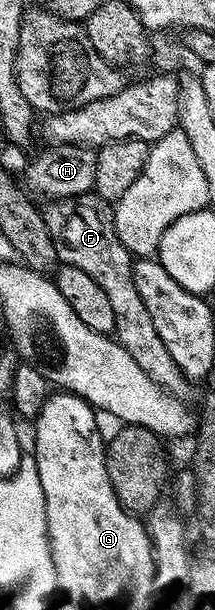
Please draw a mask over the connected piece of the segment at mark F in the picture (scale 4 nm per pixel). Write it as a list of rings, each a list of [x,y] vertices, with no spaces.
[[[91,193],[84,194],[81,198],[49,201],[43,207],[42,213],[46,220],[46,228],[54,240],[57,259],[65,266],[82,268],[82,272],[86,272],[86,276],[90,276],[90,280],[94,280],[94,284],[98,284],[102,288],[102,292],[106,292],[114,311],[116,341],[122,348],[126,348],[126,352],[130,352],[130,356],[134,356],[138,368],[142,368],[142,372],[146,372],[146,376],[150,376],[162,389],[170,392],[176,398],[191,403],[195,385],[191,379],[185,377],[181,369],[174,363],[170,352],[167,352],[166,344],[162,344],[162,336],[158,336],[158,328],[154,328],[154,320],[150,317],[150,311],[146,309],[146,304],[142,304],[142,296],[138,296],[138,288],[134,288],[134,276],[132,275],[134,255],[125,248],[122,240],[118,240],[118,232],[112,219],[113,207],[104,199],[96,197],[95,193]]]

